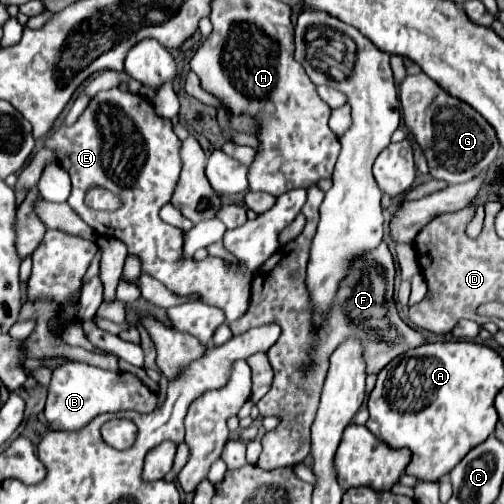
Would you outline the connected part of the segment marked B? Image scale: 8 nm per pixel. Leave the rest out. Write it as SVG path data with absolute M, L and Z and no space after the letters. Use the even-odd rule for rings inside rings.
M66 362L54 370L44 414L52 430L80 430L80 426L88 424L96 414L120 410L152 412L154 408L156 394L150 392L136 376L102 370L86 362Z

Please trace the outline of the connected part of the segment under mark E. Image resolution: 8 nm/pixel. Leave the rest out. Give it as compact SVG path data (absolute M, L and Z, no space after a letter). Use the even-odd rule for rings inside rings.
M122 88L98 92L90 98L74 126L60 126L44 138L44 148L56 152L60 166L72 178L68 204L96 234L124 242L128 256L138 256L142 274L160 280L176 294L198 292L202 302L218 306L226 314L226 320L232 322L248 310L252 274L244 264L228 264L222 258L186 258L182 250L182 230L162 222L158 216L160 208L168 204L180 174L178 146L180 142L172 130L172 122L156 116L148 98ZM94 186L118 194L122 206L110 214L94 214L94 210L84 204L84 194Z

